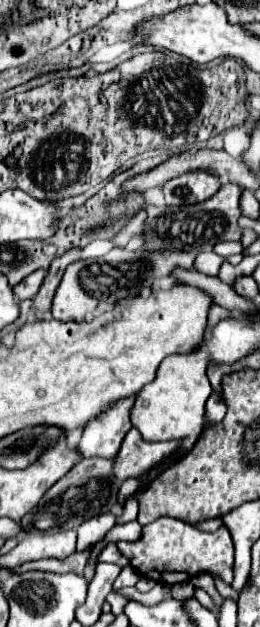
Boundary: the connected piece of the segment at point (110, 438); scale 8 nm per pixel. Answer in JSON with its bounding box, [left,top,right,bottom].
[77,395,135,459]

